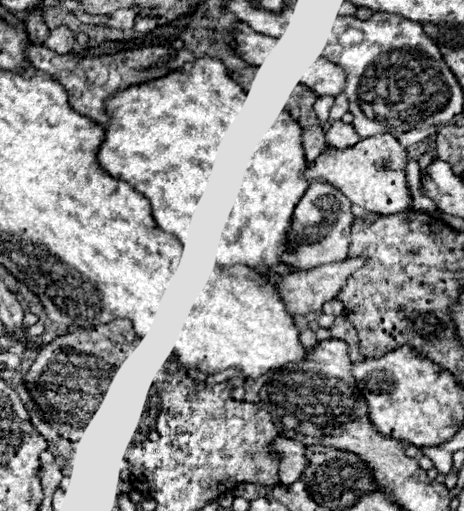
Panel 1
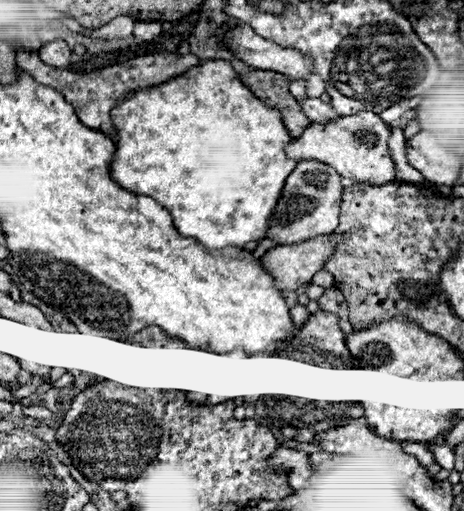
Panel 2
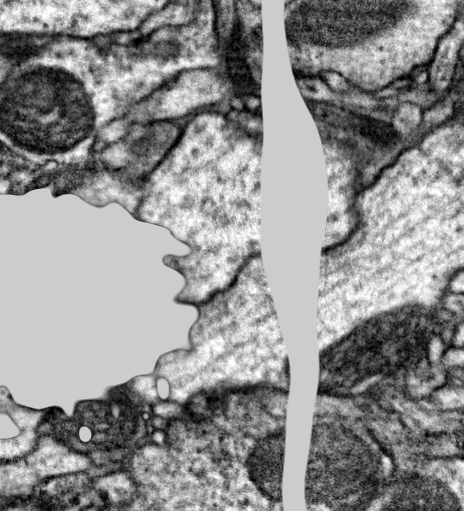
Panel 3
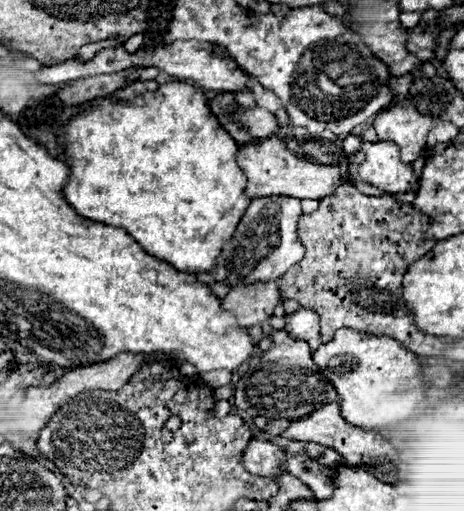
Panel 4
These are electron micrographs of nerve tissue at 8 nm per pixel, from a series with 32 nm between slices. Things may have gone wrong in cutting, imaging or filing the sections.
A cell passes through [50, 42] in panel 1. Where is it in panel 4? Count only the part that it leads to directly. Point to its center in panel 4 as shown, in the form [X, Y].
[11, 96]

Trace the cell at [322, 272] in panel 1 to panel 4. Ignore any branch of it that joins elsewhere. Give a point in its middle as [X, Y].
[252, 306]

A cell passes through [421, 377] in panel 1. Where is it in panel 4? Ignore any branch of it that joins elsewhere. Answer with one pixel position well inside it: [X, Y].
[377, 382]

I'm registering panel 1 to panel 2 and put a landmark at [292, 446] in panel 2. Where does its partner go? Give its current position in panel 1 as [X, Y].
[286, 436]

